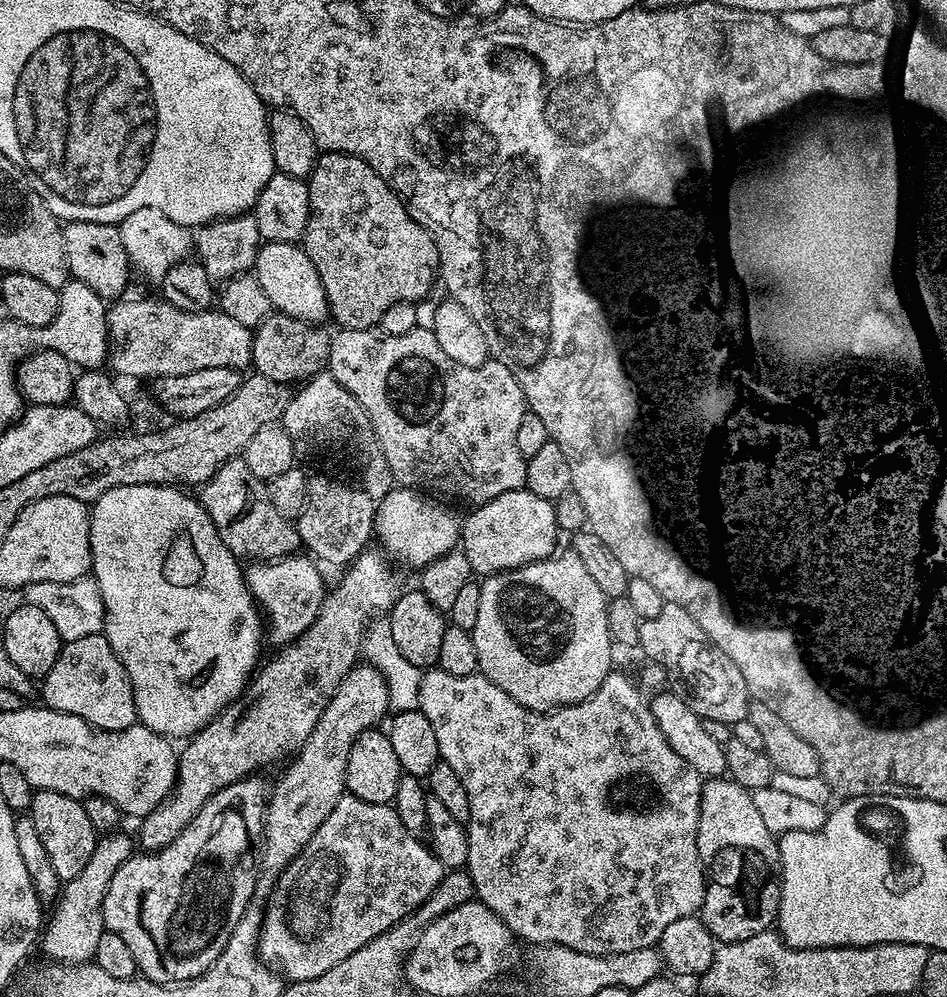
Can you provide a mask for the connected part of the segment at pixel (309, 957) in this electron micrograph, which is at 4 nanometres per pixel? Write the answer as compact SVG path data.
M351 794L341 796L334 810L326 814L326 822L314 830L314 838L284 867L267 897L258 945L261 961L271 962L289 981L313 980L387 928L408 919L440 885L446 871L444 863L421 840L402 826L392 804L362 802Z

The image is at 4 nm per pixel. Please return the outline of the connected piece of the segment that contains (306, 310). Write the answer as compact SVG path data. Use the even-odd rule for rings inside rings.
M265 243L256 253L254 275L262 290L266 290L277 313L306 320L315 325L324 322L320 320L329 319L326 290L318 278L318 270L314 270L314 262L310 262L303 247L296 244Z

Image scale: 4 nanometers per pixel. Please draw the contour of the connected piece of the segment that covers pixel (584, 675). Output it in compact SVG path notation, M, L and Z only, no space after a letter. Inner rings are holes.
M560 550L547 556L545 560L535 560L533 564L524 564L520 568L509 568L507 572L498 572L494 576L487 577L480 584L480 589L482 590L482 599L478 609L478 622L474 622L471 631L474 650L480 663L479 671L487 680L494 682L494 686L506 690L506 694L510 694L510 698L514 698L514 702L518 702L522 707L533 712L547 713L549 710L559 710L567 705L587 700L594 694L594 690L598 690L598 686L602 686L602 682L608 677L614 664L612 659L613 641L609 637L608 623L606 622L608 600L604 592L598 590L598 582L594 582L594 578L590 578L586 566L582 566L582 560L578 558L576 552Z

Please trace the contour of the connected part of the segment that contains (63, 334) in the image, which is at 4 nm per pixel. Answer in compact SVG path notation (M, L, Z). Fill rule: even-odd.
M70 280L59 291L58 314L54 322L46 327L36 327L31 332L31 342L35 349L52 349L62 354L73 367L82 370L99 369L107 361L110 352L110 335L107 305L96 292L85 283Z

